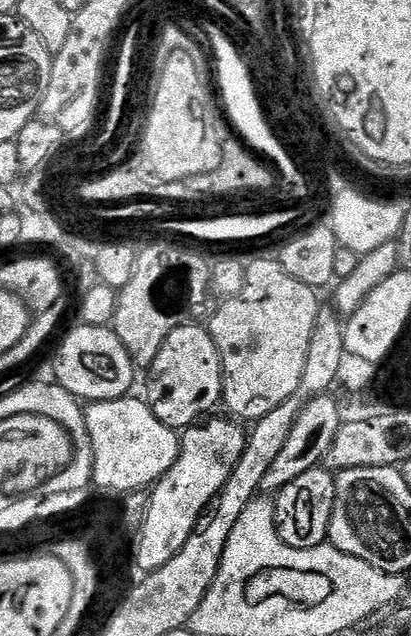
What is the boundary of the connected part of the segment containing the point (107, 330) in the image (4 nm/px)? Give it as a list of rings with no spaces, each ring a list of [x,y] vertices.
[[[111,326],[76,328],[60,343],[60,352],[56,355],[55,382],[62,389],[81,401],[97,403],[98,401],[114,401],[123,399],[129,394],[138,375],[138,368],[132,363],[130,353],[122,345]]]

